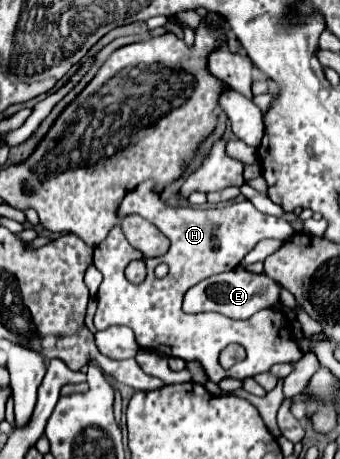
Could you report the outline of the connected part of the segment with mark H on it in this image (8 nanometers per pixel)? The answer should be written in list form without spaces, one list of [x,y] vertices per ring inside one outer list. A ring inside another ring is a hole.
[[[141,183],[129,191],[129,195],[125,195],[121,207],[117,209],[117,217],[121,219],[125,215],[143,215],[171,241],[171,247],[161,257],[145,257],[141,251],[129,245],[121,227],[115,225],[107,239],[94,248],[93,264],[103,275],[96,295],[97,310],[93,320],[98,331],[111,325],[131,327],[139,347],[165,353],[169,357],[179,357],[187,363],[197,361],[205,371],[205,377],[213,383],[219,383],[227,377],[253,377],[257,373],[269,371],[275,363],[295,363],[303,357],[303,351],[293,339],[289,319],[279,309],[263,309],[247,321],[235,321],[219,313],[189,315],[181,307],[183,295],[189,287],[205,277],[235,269],[241,259],[257,245],[257,241],[267,237],[285,241],[289,235],[293,235],[293,229],[285,219],[259,213],[247,199],[209,209],[195,205],[169,205],[161,199],[161,193],[157,187],[153,187],[153,183]],[[135,259],[145,261],[147,267],[147,277],[139,285],[125,279],[125,267]],[[159,263],[169,265],[169,273],[163,279],[157,279],[153,273]],[[229,343],[243,345],[247,355],[231,369],[223,369],[219,365],[219,353]]]

